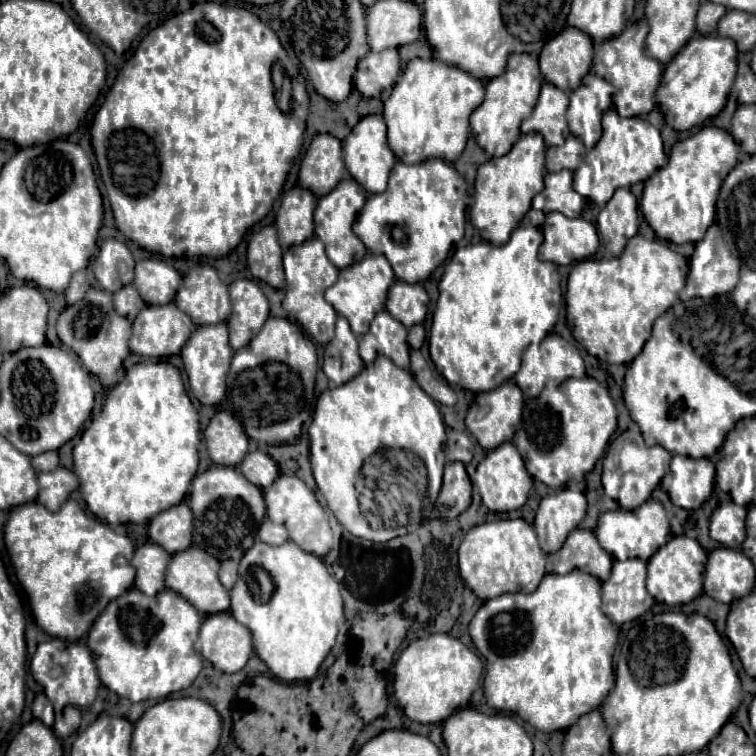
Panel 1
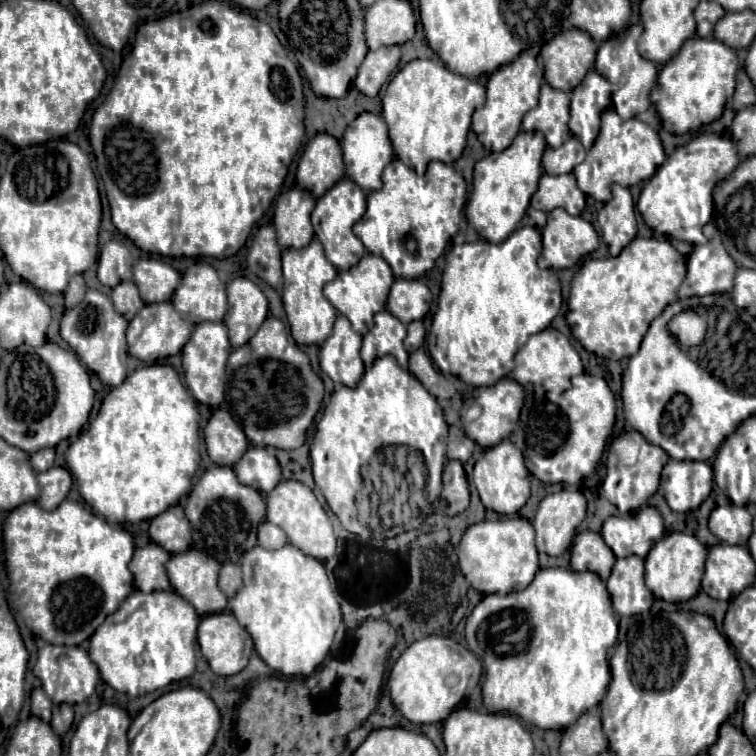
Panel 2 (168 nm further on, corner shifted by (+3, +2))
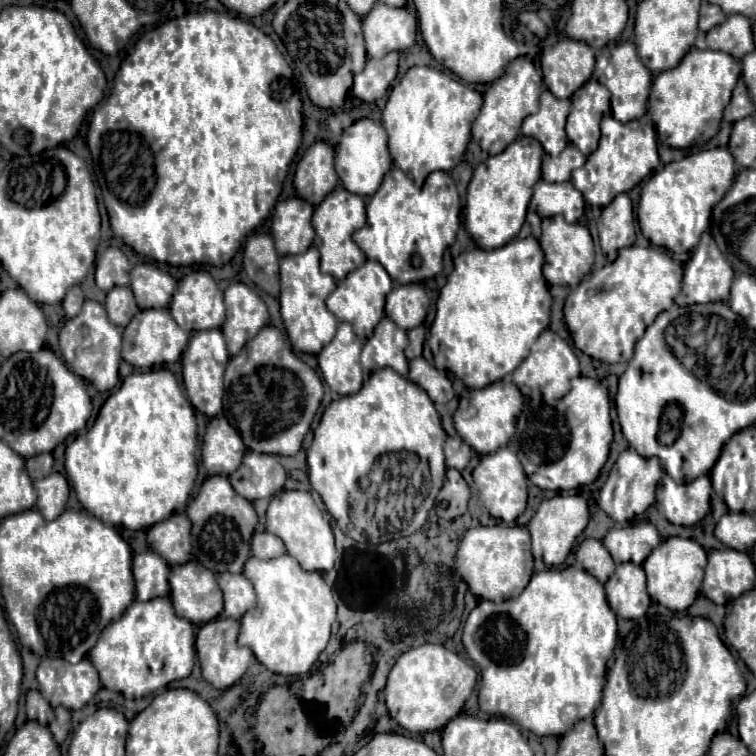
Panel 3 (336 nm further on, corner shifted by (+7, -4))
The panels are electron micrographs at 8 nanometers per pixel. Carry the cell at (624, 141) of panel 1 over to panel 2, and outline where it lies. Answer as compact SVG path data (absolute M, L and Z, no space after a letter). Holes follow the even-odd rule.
M606 110L602 114L600 134L598 134L592 150L588 152L586 160L574 168L574 176L576 176L578 188L584 194L592 196L594 200L608 202L610 194L612 194L612 190L610 190L612 184L632 186L642 180L648 180L664 160L666 160L666 156L662 150L660 136L652 126L648 126L646 122L642 122L638 118L622 120L622 118L618 118L618 114L614 110Z

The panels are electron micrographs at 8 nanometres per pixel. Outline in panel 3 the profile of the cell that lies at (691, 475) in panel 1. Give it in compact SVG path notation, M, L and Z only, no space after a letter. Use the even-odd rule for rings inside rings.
M668 474L662 476L656 492L656 506L672 524L692 526L710 510L712 484L706 474L690 484L676 484Z

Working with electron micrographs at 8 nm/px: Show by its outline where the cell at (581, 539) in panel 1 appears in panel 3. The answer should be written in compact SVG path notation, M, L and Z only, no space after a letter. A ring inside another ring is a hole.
M586 538L578 546L576 566L586 568L586 572L590 572L600 584L604 584L616 568L616 564L614 564L610 552L606 552L604 544L600 540L592 540L592 538Z

